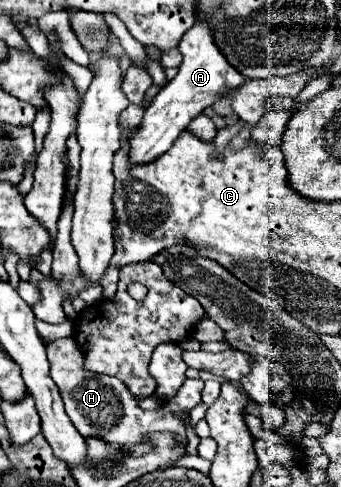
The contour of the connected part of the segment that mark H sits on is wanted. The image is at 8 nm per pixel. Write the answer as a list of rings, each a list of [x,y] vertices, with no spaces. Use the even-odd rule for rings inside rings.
[[[73,337],[60,338],[50,342],[48,344],[48,362],[50,362],[50,376],[62,392],[66,414],[72,420],[74,428],[82,436],[102,436],[108,442],[120,444],[134,456],[150,452],[152,444],[144,444],[144,442],[150,442],[146,438],[148,432],[174,432],[174,434],[178,434],[180,440],[186,440],[184,420],[178,414],[190,412],[196,404],[200,404],[200,392],[204,388],[204,382],[200,378],[196,378],[196,380],[188,378],[182,384],[182,388],[178,390],[178,394],[174,396],[174,400],[162,402],[160,410],[142,410],[138,406],[138,402],[130,396],[130,392],[126,392],[126,386],[118,378],[94,376],[94,374],[86,372],[84,357],[76,345],[78,344]],[[62,352],[64,352],[64,356],[70,356],[70,358],[62,358]]]

